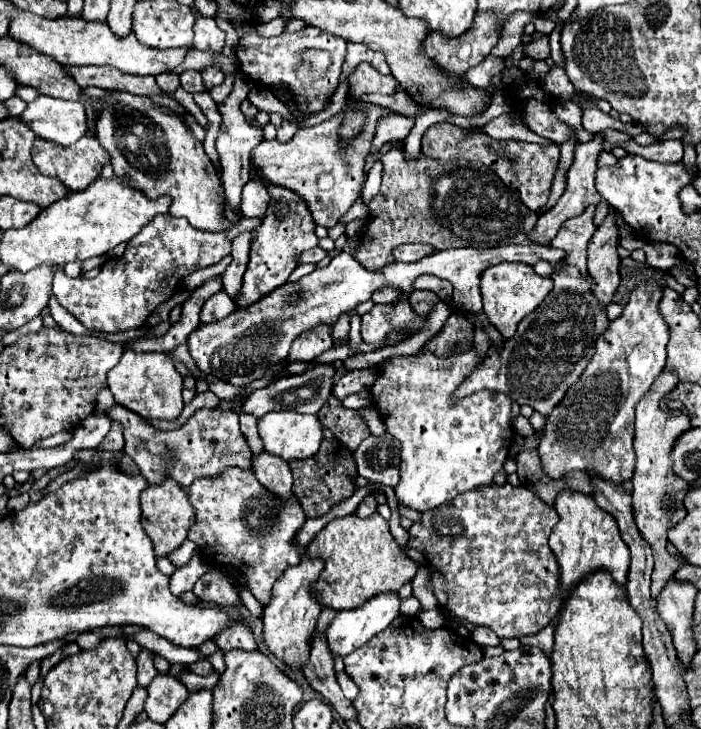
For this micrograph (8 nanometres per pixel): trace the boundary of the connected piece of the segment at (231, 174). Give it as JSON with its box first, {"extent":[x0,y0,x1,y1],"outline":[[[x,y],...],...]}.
{"extent":[216,74,262,222],"outline":[[[238,74],[236,82],[234,82],[234,90],[230,92],[230,96],[216,104],[218,106],[218,112],[222,114],[222,124],[220,124],[220,132],[218,132],[218,138],[216,138],[216,150],[218,150],[218,156],[220,156],[220,164],[222,164],[222,186],[224,186],[224,192],[226,192],[226,200],[228,200],[228,218],[230,222],[238,222],[238,214],[234,212],[236,206],[240,206],[240,194],[242,194],[242,188],[244,184],[250,180],[250,162],[248,162],[248,154],[262,142],[262,130],[260,128],[254,128],[246,116],[240,112],[240,104],[246,100],[248,96],[248,90],[252,88],[252,82],[248,82],[248,78],[244,78],[242,74]]]}

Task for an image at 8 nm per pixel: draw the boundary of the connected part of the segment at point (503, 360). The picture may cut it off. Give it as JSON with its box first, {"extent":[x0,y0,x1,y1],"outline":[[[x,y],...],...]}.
{"extent":[456,266,608,416],"outline":[[[554,266],[554,288],[544,302],[528,314],[516,334],[504,340],[500,348],[492,346],[484,362],[460,384],[456,396],[468,396],[476,390],[504,392],[518,404],[528,404],[536,412],[550,416],[552,408],[560,404],[568,388],[578,382],[594,354],[594,344],[608,328],[606,308],[592,294],[592,278],[582,276],[576,266]]]}

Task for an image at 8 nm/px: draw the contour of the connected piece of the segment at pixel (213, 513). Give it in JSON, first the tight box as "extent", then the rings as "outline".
{"extent":[188,468,306,606],"outline":[[[228,468],[220,478],[196,480],[188,488],[188,500],[196,512],[196,524],[188,532],[188,540],[196,542],[204,550],[204,562],[214,566],[232,566],[236,572],[246,576],[254,598],[262,606],[266,606],[268,600],[272,598],[272,586],[276,578],[282,574],[282,570],[288,566],[296,566],[296,562],[300,562],[300,552],[296,546],[292,546],[292,538],[298,532],[298,528],[306,522],[306,518],[296,498],[292,498],[292,506],[284,510],[284,506],[280,506],[280,500],[272,498],[272,494],[268,494],[268,490],[260,486],[260,482],[250,470]]]}

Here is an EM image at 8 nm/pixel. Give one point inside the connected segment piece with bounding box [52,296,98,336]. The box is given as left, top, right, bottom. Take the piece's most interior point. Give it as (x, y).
(66, 321)

